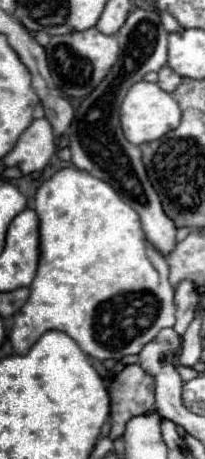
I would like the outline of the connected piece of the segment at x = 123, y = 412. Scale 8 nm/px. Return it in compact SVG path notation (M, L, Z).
M127 365L119 375L113 377L109 395L111 395L109 439L115 441L123 437L125 423L131 417L153 409L155 405L153 377L147 375L139 365Z

